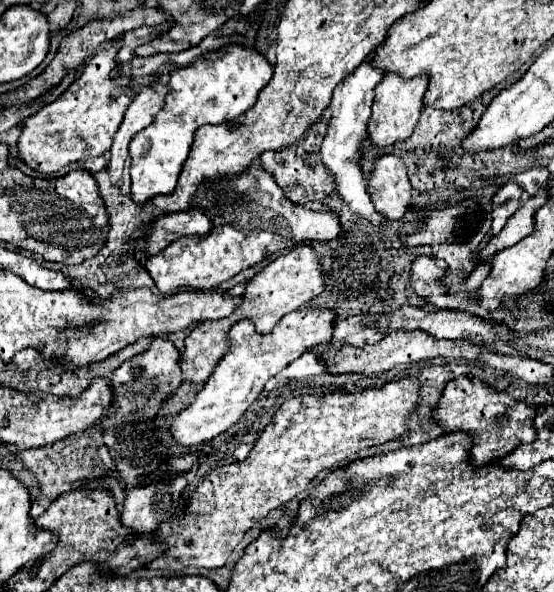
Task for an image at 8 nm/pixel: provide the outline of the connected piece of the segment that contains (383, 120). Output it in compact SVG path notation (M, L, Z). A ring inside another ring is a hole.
M395 73L383 75L383 81L375 87L373 115L371 115L369 127L367 127L367 133L377 147L401 143L413 133L413 129L417 127L417 121L419 121L419 113L423 109L423 95L427 89L427 81L429 81L429 77L403 79L403 77L397 77Z

